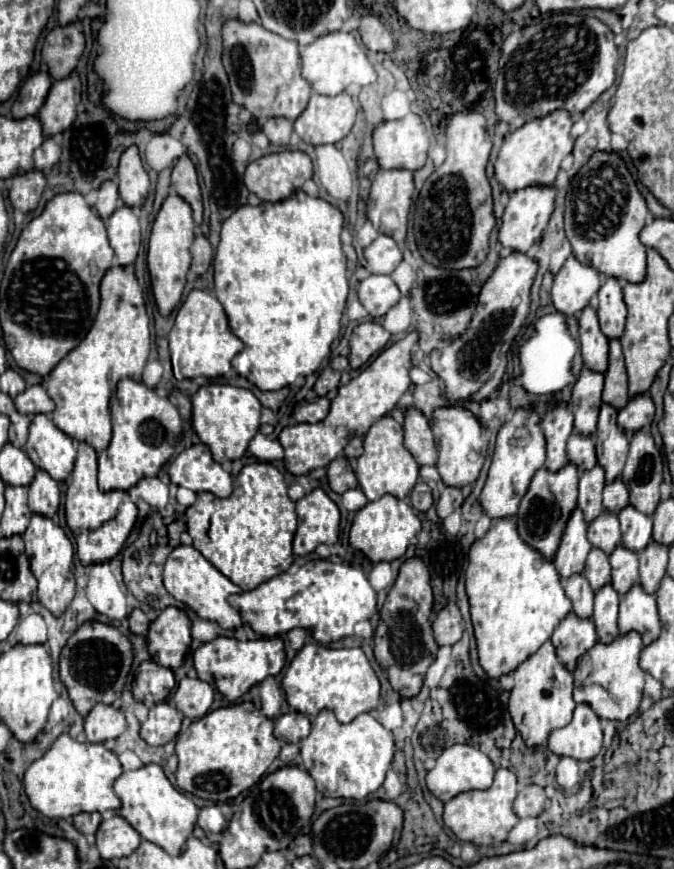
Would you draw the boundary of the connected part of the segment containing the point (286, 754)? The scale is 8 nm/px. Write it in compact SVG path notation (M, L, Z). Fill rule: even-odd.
M286 743L286 745L282 747L282 751L280 751L280 759L282 759L286 765L290 765L290 763L294 763L294 759L298 757L298 753L300 753L300 747L298 747L296 743Z

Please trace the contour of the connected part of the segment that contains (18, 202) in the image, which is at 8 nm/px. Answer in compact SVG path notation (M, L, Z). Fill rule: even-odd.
M32 169L24 175L18 175L18 177L12 177L12 187L10 187L10 203L20 209L22 213L26 211L32 211L40 197L42 197L42 191L46 187L46 177L42 171L38 169Z

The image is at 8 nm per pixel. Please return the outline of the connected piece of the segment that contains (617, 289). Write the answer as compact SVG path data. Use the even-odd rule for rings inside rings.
M606 277L598 291L598 319L600 329L608 339L620 337L626 323L626 303L622 299L622 285L618 277Z

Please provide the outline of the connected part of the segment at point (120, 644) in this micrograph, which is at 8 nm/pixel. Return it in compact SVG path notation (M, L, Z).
M88 621L76 629L60 653L60 679L80 715L96 703L104 703L110 697L118 697L124 689L126 677L132 667L132 643L116 627L98 621Z

